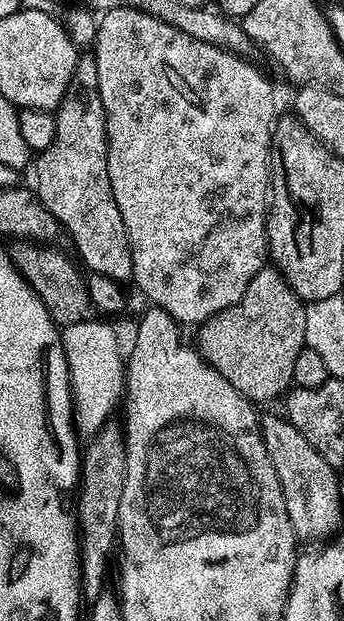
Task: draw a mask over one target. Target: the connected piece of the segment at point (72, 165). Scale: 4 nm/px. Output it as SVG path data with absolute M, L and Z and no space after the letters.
M92 55L78 56L71 83L55 110L55 116L55 139L51 147L35 157L37 200L55 215L64 236L73 240L89 273L128 282L133 275L131 247L127 227L123 227L123 215L119 215L119 203L115 203L111 191L111 175L107 175L107 119L99 95L99 71Z

